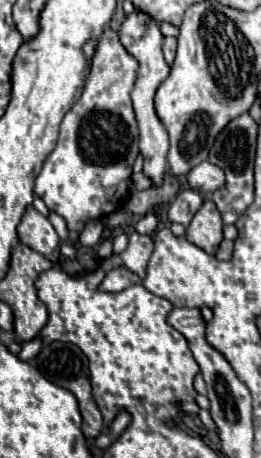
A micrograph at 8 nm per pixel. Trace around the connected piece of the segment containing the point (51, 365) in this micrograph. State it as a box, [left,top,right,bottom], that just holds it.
[37,342,103,438]

